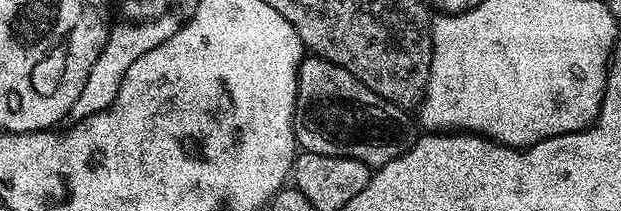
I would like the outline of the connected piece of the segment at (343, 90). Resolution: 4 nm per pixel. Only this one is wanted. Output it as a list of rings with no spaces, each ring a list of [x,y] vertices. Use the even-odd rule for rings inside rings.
[[[307,55],[298,67],[298,97],[294,103],[294,139],[297,147],[312,154],[328,154],[329,156],[347,156],[369,164],[377,170],[382,165],[400,158],[420,135],[419,125],[410,117],[411,113],[398,104],[380,98],[364,82],[360,82],[348,70],[328,62],[323,56]]]

